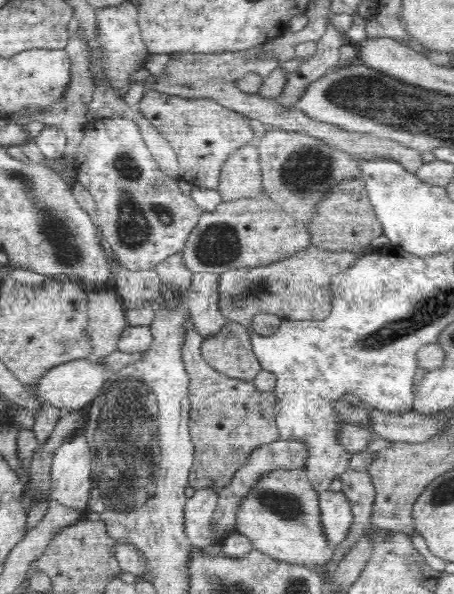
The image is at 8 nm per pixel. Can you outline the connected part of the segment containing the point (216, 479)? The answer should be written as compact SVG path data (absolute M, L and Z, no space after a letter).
M185 321L187 332L181 348L182 360L189 374L188 392L190 395L189 431L194 443L194 461L189 472L189 485L195 490L203 488L218 490L224 488L234 476L234 473L248 460L254 449L259 445L267 445L279 440L279 428L276 424L276 397L273 391L260 391L252 381L241 381L227 377L213 369L201 355L203 339L199 332L193 331L192 321Z

